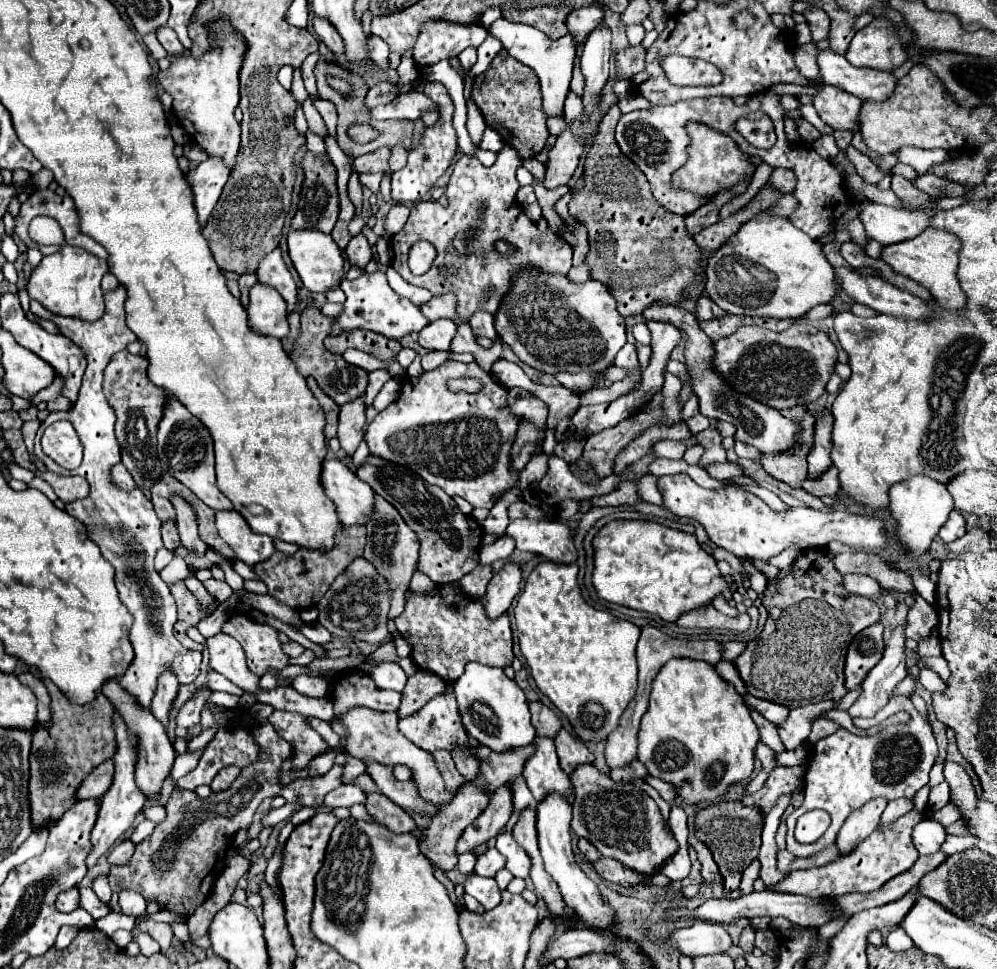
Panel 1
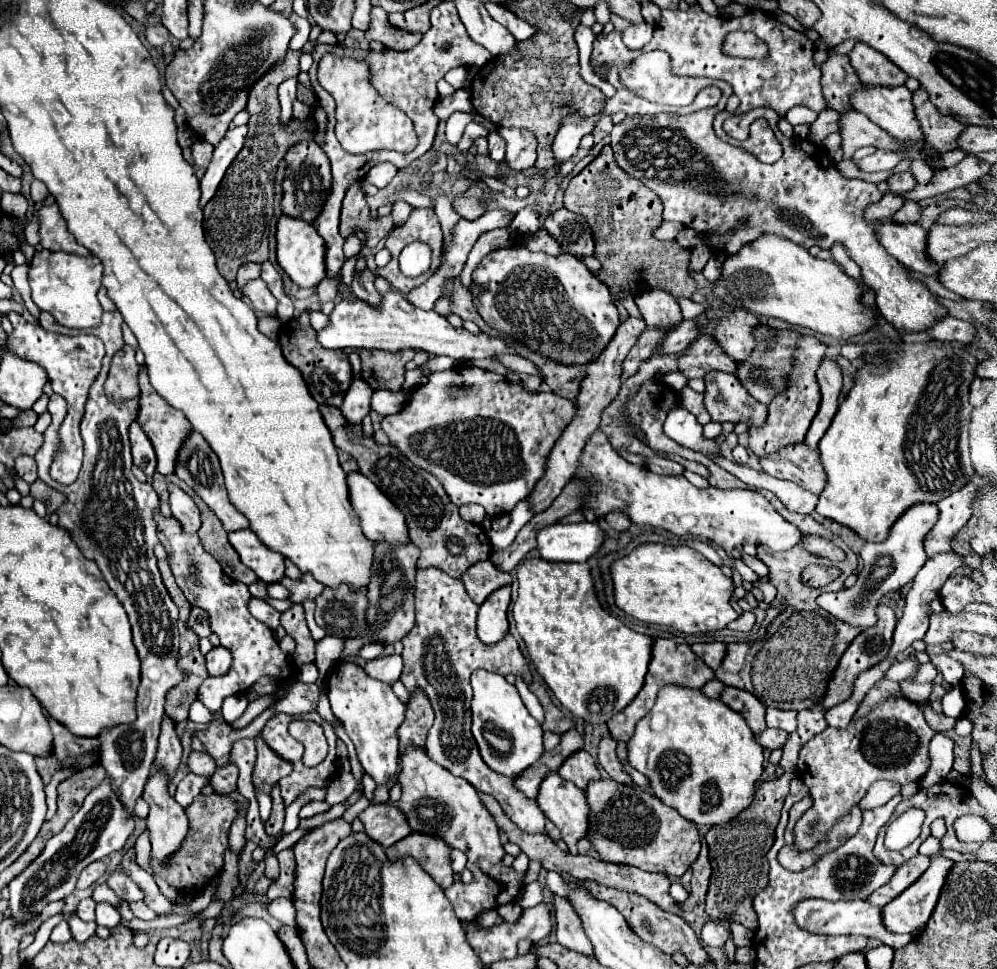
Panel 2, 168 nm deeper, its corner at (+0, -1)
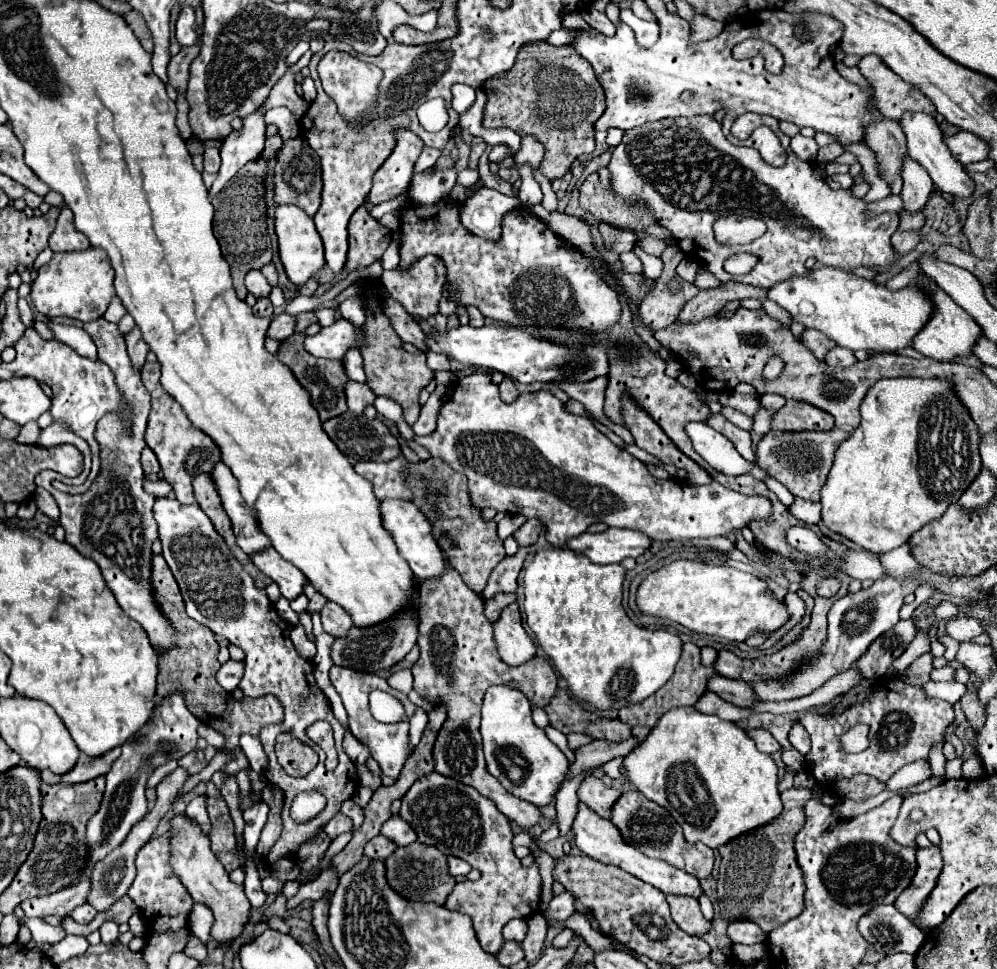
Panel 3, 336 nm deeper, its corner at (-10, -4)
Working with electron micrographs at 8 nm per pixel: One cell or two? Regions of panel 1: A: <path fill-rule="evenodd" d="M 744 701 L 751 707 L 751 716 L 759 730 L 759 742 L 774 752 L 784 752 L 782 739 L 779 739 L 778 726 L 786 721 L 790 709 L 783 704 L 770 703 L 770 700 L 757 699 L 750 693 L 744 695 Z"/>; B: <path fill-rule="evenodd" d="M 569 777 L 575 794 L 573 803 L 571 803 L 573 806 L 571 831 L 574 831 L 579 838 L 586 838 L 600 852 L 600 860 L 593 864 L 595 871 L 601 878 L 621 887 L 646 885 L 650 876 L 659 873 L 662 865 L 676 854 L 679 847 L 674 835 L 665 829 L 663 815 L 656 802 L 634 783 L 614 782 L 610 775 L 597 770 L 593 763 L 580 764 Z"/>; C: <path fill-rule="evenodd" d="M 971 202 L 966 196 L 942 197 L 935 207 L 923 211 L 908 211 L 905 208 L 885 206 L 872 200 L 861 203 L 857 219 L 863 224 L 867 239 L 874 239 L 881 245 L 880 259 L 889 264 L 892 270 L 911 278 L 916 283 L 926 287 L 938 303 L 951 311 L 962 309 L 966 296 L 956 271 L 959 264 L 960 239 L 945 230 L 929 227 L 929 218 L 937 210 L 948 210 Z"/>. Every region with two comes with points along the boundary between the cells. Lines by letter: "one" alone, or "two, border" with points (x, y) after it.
A: two, border (751, 709), (754, 708), (777, 726)
B: two, border (601, 857), (613, 857), (627, 867), (646, 873), (649, 876)
C: two, border (929, 227), (926, 227), (913, 237), (888, 243), (881, 247)

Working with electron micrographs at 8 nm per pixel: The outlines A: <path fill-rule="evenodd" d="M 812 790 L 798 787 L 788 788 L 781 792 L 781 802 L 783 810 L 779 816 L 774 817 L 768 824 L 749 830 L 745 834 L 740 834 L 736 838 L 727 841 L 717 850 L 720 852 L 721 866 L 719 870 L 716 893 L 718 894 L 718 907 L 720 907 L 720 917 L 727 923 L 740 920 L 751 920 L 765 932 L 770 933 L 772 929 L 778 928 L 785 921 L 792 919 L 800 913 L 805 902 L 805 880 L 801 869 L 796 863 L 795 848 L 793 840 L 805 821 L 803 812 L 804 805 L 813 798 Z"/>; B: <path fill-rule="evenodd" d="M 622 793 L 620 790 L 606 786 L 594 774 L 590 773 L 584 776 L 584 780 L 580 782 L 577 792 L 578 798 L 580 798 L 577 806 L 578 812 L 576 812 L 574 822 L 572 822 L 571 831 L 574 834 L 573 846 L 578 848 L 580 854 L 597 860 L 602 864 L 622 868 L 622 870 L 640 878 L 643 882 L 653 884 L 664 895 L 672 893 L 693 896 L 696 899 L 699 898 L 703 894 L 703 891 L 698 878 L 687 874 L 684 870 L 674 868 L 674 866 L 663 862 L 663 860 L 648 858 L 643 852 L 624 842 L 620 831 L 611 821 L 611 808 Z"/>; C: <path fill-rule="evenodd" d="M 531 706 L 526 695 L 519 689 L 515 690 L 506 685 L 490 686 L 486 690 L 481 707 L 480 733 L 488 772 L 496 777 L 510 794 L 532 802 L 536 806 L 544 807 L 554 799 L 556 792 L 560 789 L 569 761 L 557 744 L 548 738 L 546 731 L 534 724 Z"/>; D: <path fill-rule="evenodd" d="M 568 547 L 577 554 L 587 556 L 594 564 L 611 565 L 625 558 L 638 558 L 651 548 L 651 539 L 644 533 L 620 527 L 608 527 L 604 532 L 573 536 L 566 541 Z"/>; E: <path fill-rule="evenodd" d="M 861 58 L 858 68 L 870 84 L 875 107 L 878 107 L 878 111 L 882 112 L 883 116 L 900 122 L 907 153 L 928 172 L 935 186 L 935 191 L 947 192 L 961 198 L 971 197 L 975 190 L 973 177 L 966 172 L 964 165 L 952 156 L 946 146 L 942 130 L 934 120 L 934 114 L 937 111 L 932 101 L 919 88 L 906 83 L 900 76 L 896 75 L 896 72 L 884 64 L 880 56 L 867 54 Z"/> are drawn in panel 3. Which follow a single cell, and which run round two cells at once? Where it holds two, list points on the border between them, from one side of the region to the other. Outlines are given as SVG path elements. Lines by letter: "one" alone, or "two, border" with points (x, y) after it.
A: one
B: two, border (580, 801), (586, 803), (603, 817), (610, 819)
C: one
D: one
E: two, border (933, 115), (924, 111), (909, 110), (900, 117), (899, 121)

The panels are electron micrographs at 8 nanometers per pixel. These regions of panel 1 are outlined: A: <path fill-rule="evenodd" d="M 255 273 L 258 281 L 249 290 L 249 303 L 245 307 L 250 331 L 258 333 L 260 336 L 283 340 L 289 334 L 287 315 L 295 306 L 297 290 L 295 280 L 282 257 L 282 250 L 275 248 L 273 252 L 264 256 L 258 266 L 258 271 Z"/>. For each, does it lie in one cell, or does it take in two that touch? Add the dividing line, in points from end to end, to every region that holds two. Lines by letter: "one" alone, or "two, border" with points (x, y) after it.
A: two, border (257, 283), (273, 287), (282, 296), (289, 312)

